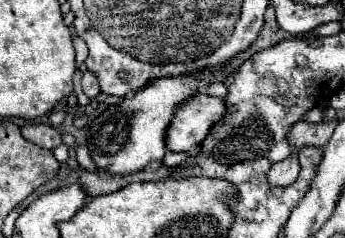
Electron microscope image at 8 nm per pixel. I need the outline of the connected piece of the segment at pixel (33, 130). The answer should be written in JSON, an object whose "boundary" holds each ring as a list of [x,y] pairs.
{"boundary":[[[24,125],[22,135],[44,149],[56,149],[62,145],[62,135],[50,125]]]}

